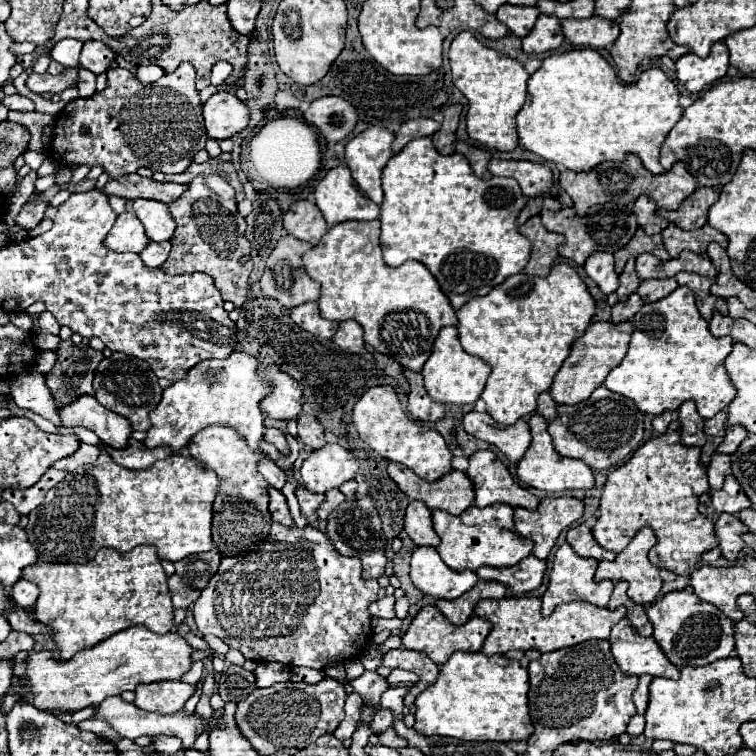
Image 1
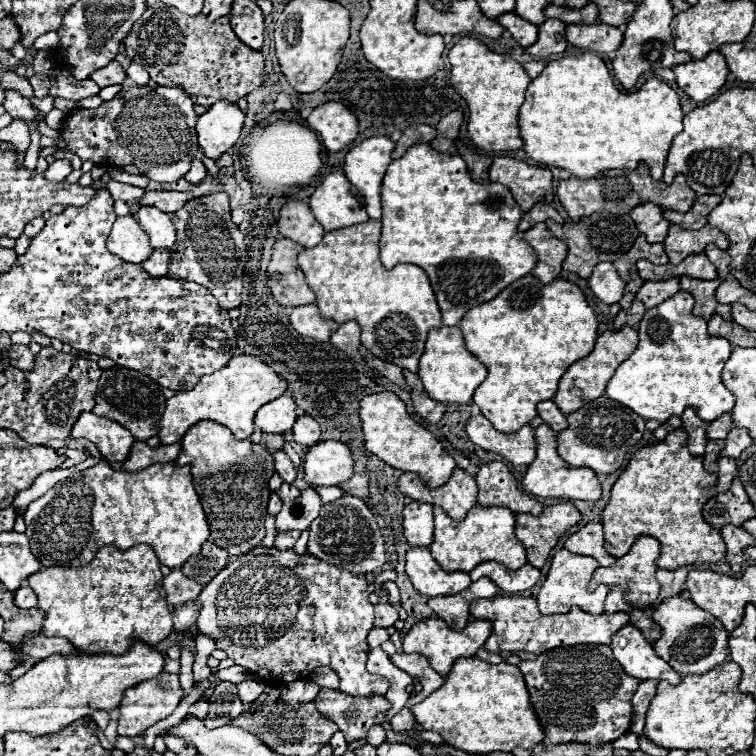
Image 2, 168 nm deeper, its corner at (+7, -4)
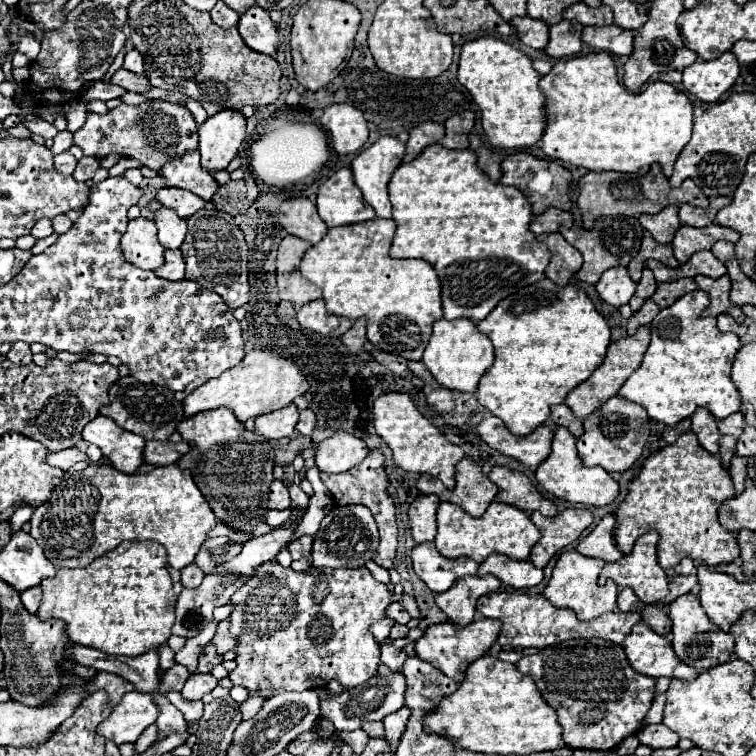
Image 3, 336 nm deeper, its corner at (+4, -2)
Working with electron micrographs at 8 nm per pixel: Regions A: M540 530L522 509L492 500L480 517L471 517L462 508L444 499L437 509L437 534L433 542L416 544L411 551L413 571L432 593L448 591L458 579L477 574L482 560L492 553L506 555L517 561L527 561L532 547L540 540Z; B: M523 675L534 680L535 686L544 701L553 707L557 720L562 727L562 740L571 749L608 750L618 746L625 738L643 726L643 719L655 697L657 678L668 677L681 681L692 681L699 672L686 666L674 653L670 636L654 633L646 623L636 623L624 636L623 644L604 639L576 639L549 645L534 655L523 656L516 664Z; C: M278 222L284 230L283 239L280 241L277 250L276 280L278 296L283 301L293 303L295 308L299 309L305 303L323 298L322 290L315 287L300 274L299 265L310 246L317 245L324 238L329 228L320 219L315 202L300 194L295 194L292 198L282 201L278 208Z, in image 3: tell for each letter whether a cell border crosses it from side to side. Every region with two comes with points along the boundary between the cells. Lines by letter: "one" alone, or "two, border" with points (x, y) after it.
A: two, border (433, 541), (435, 548), (444, 556), (448, 558), (465, 556), (478, 564)
B: two, border (623, 644), (622, 650), (629, 664), (638, 673), (656, 678)
C: two, border (284, 233), (293, 234), (306, 240), (311, 245)

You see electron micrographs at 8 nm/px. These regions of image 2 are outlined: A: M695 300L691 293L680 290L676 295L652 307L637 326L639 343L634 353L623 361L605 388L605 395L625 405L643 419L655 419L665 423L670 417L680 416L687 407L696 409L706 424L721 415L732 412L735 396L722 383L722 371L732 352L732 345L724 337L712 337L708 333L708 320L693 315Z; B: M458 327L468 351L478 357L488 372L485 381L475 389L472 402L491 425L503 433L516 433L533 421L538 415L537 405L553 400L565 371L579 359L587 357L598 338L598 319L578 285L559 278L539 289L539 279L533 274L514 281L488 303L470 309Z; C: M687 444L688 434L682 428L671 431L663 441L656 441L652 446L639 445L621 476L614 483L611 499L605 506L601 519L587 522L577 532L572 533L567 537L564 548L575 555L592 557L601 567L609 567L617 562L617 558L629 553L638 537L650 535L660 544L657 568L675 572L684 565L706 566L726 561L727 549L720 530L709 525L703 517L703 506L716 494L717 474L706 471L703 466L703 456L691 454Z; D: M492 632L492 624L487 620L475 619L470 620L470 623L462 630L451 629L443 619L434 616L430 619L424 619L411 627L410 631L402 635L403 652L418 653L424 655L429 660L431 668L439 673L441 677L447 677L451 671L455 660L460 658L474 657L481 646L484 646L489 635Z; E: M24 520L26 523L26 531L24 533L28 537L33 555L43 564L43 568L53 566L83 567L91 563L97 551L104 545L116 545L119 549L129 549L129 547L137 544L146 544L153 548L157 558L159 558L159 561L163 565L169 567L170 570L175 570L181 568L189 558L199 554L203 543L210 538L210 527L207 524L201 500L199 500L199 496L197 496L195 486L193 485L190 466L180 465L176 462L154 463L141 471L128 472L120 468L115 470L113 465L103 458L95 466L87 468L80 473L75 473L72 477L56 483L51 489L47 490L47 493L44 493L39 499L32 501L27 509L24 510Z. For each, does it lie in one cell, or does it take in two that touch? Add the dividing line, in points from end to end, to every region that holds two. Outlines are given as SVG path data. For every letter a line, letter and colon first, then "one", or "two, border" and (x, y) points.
A: one
B: one
C: two, border (601, 519), (604, 548), (616, 558)
D: one
E: one

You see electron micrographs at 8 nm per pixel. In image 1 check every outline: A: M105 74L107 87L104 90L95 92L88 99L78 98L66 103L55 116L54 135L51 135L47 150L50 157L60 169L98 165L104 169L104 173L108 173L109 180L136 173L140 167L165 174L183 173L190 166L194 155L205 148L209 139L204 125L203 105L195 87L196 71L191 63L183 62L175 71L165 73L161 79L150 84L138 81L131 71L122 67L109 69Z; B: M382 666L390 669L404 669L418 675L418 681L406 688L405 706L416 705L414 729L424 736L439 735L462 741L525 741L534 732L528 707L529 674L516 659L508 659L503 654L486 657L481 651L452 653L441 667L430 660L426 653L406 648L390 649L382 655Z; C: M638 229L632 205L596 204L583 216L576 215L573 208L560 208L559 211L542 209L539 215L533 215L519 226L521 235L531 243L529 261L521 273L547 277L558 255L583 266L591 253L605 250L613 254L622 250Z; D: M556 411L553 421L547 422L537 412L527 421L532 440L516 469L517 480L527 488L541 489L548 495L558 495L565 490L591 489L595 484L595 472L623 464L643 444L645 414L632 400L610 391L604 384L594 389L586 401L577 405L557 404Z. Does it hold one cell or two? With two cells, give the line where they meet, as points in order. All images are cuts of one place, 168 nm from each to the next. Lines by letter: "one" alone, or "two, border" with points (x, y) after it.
A: one
B: two, border (440, 667), (434, 682), (430, 683), (414, 699), (413, 703)
C: two, border (539, 213), (540, 221), (550, 230), (559, 232), (564, 238), (558, 248), (559, 254)
D: two, border (547, 422), (546, 429), (551, 438), (553, 448), (563, 456), (582, 460), (594, 472)

